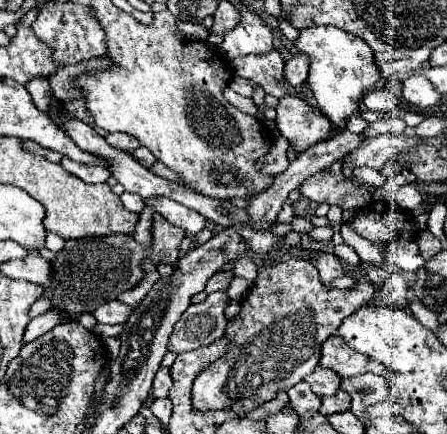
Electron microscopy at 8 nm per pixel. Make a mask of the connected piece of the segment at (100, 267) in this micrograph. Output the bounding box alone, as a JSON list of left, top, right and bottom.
[43,213,185,319]

